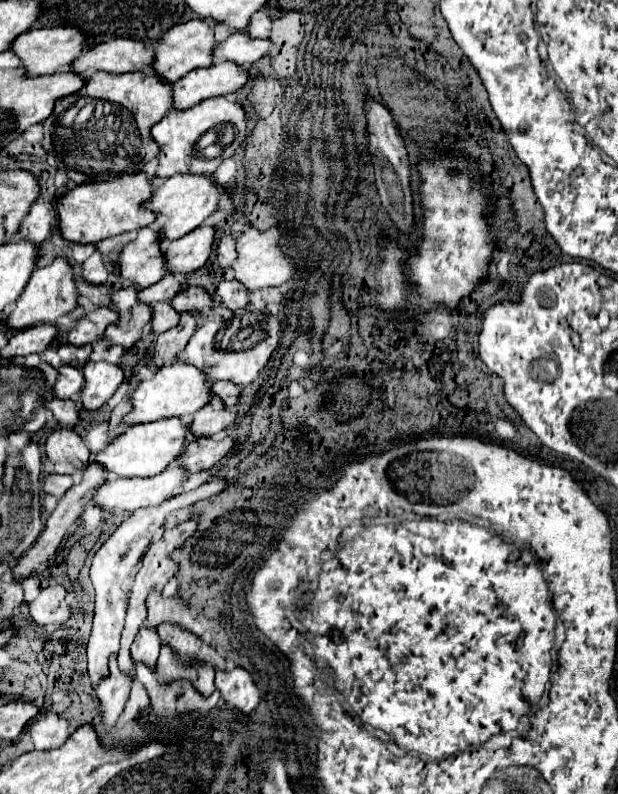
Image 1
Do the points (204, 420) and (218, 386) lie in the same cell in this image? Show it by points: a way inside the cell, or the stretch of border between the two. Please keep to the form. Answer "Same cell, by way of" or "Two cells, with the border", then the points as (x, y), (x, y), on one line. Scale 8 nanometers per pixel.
Two cells, with the border (214, 396), (218, 396), (218, 398), (221, 398), (222, 402), (225, 402), (226, 406), (232, 408), (236, 407)

